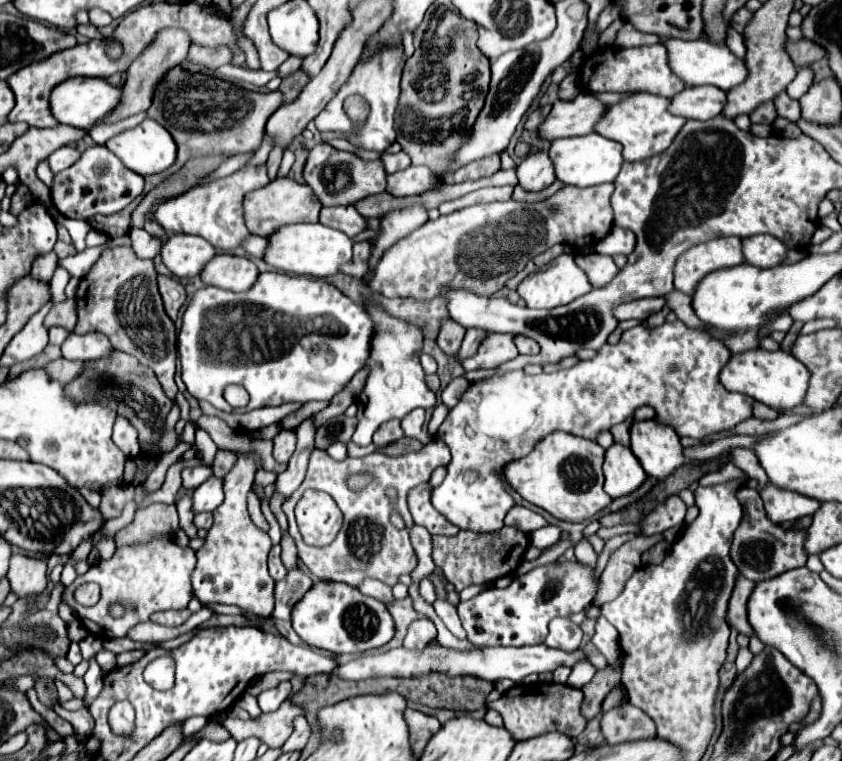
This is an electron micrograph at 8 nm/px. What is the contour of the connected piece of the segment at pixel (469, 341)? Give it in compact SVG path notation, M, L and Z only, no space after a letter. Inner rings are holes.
M467 329L465 339L463 339L463 345L461 345L457 357L459 357L459 359L473 357L475 351L477 351L477 347L479 347L479 343L481 343L481 339L483 339L483 335L485 335L485 331L479 331L479 329Z

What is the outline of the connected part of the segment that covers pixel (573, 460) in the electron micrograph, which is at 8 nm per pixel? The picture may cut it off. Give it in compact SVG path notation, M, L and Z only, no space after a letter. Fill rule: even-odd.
M553 431L543 437L527 457L507 463L503 475L505 481L529 503L549 511L561 521L581 523L611 503L611 497L603 491L603 455L605 449L597 441L569 435L565 431Z

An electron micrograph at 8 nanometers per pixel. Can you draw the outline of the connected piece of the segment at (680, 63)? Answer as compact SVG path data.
M669 39L667 47L667 65L669 69L685 83L685 85L715 85L723 91L729 91L737 83L743 83L747 77L747 67L743 59L737 59L727 45L713 45L705 39L683 41L683 39Z

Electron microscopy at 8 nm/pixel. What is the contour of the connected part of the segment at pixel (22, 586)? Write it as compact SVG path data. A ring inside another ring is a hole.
M13 553L7 573L11 581L11 591L15 591L21 599L35 597L37 593L41 593L47 585L47 559L47 553L43 553L43 557L39 559Z

